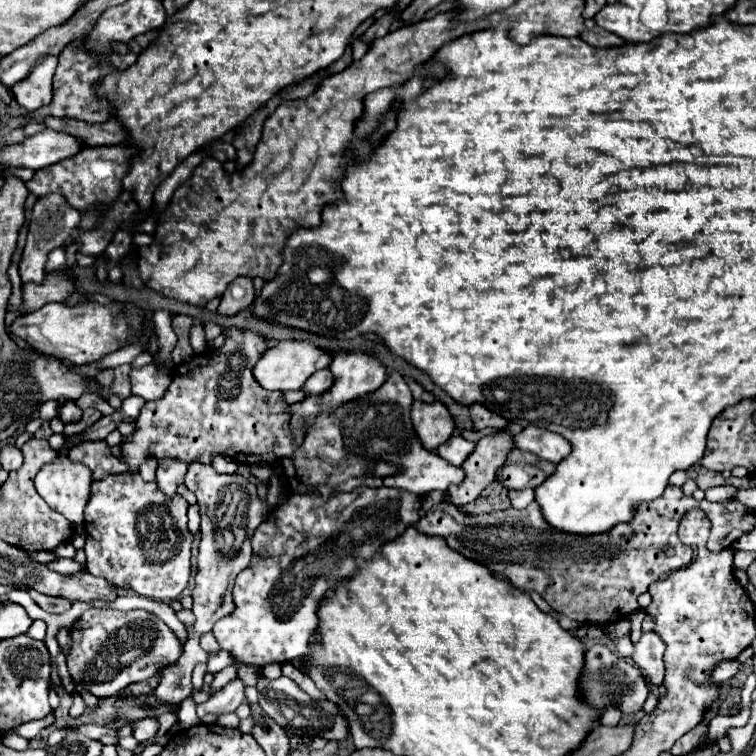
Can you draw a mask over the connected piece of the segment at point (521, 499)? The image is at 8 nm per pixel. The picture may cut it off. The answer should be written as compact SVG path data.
M526 488L526 490L512 490L512 492L508 492L508 496L510 496L510 502L512 502L514 508L524 510L534 500L534 490L530 490L530 488Z

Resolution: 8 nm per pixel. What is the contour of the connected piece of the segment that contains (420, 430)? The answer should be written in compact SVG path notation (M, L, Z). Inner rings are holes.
M438 400L432 404L414 402L412 404L412 424L424 448L428 446L428 450L436 450L438 446L442 446L456 430L452 414Z

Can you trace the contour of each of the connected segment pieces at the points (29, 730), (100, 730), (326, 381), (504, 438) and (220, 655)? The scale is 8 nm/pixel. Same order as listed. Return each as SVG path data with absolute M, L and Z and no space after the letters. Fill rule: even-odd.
M50 714L48 718L42 718L42 720L36 720L36 722L28 722L28 724L22 724L22 726L18 726L14 732L18 732L18 734L22 734L24 738L28 738L28 740L32 740L32 738L38 738L38 734L44 730L44 728L48 728L50 724L54 724L54 714Z
M84 724L77 728L82 734L84 734L87 738L92 740L98 740L102 736L118 736L118 730L108 729L104 727L99 727L95 724Z
M326 368L326 370L320 370L320 372L312 374L312 378L308 378L308 382L304 384L302 390L310 392L310 394L324 394L324 392L328 392L332 388L332 384L334 384L334 376Z
M496 432L496 434L490 434L490 436L484 436L478 444L476 444L476 450L472 452L472 456L462 464L462 468L466 470L466 478L462 484L458 486L450 486L448 488L448 494L450 498L446 500L448 504L454 504L454 506L464 506L464 504L470 504L472 500L476 500L480 496L480 492L496 478L496 472L500 466L504 466L510 450L514 448L514 440L512 440L512 434L508 432Z
M218 650L218 652L210 652L208 654L208 672L220 672L222 668L226 666L232 666L232 664L238 664L236 658L232 658L232 654L228 654L228 650Z

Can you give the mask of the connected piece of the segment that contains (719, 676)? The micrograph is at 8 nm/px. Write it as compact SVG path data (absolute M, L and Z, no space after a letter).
M737 660L724 661L717 664L712 670L712 680L723 683L732 678L740 669L741 664Z

